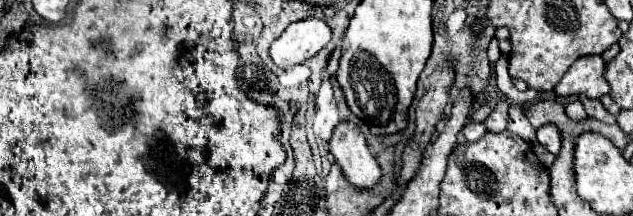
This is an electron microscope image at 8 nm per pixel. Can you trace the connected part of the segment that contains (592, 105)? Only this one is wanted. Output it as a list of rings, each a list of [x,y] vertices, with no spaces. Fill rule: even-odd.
[[[580,95],[578,99],[580,99],[580,103],[584,105],[588,117],[594,117],[594,119],[598,119],[598,121],[602,121],[602,123],[614,123],[616,117],[610,115],[610,113],[604,109],[604,105],[600,103],[600,99],[590,99],[590,97],[586,97],[586,95]]]

